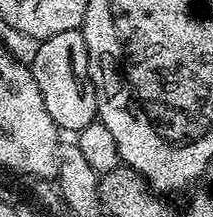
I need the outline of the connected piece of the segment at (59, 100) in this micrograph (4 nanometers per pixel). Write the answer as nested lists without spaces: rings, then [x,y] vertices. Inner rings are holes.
[[[81,30],[68,33],[56,33],[52,37],[41,40],[36,49],[36,57],[28,65],[34,75],[36,85],[40,85],[40,97],[44,97],[44,106],[48,109],[48,117],[66,130],[78,132],[84,125],[98,119],[98,94],[94,92],[94,82],[88,73],[88,45],[84,41]]]

